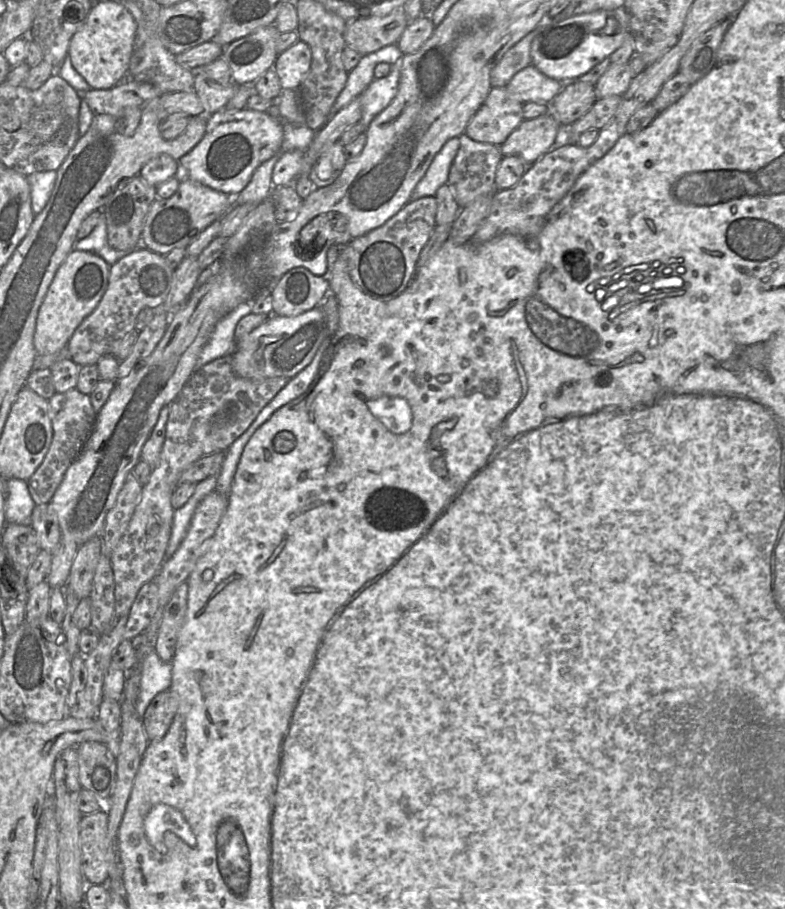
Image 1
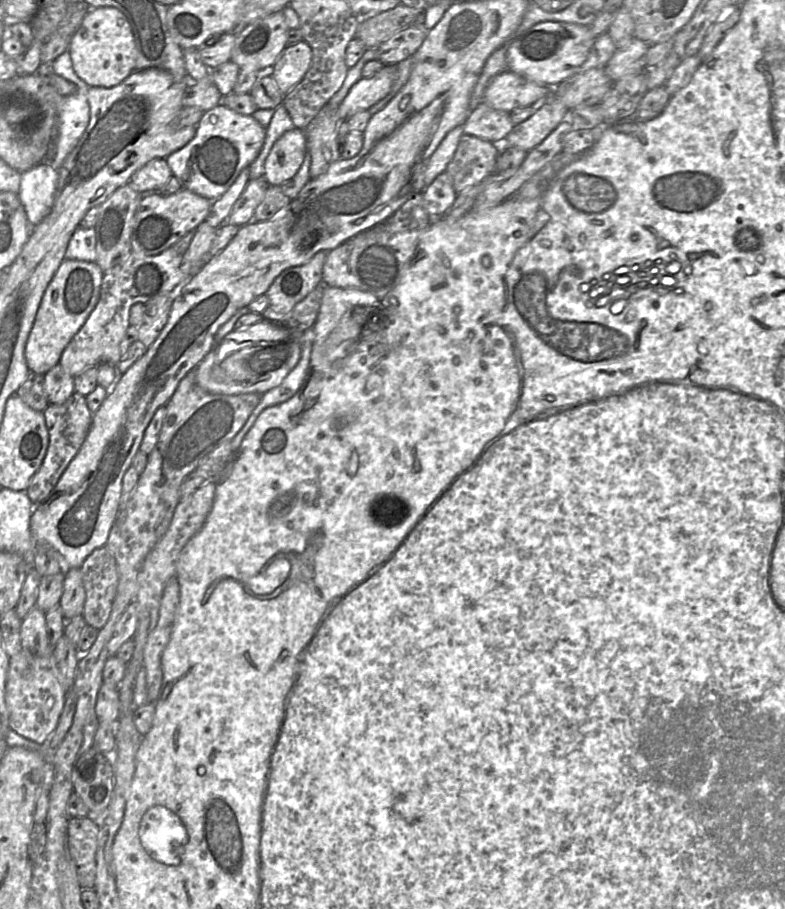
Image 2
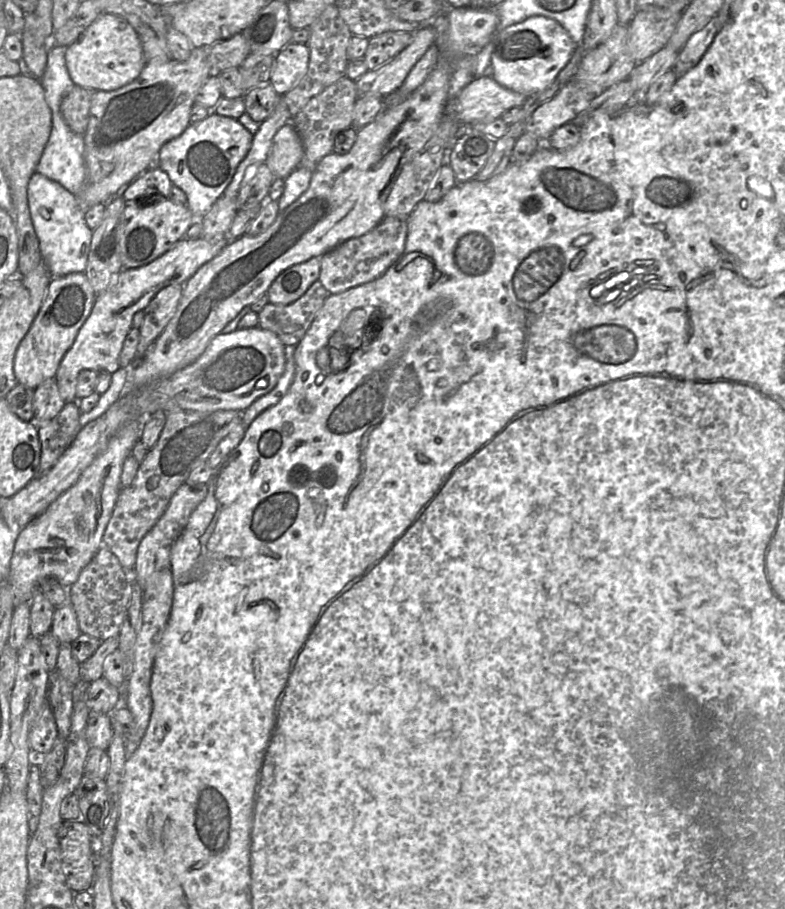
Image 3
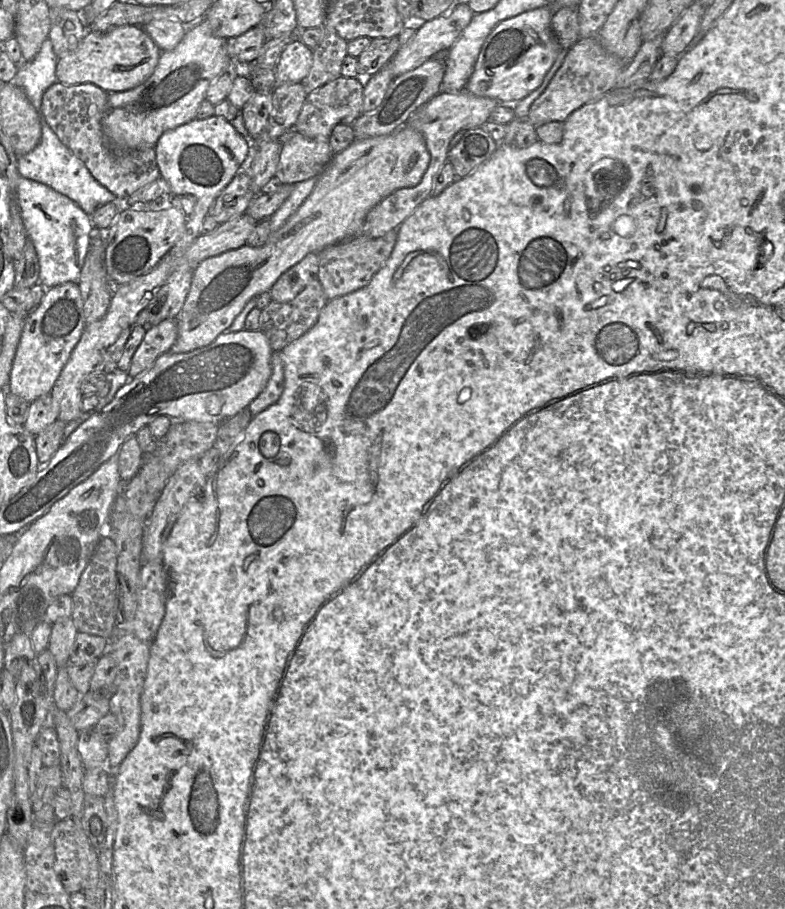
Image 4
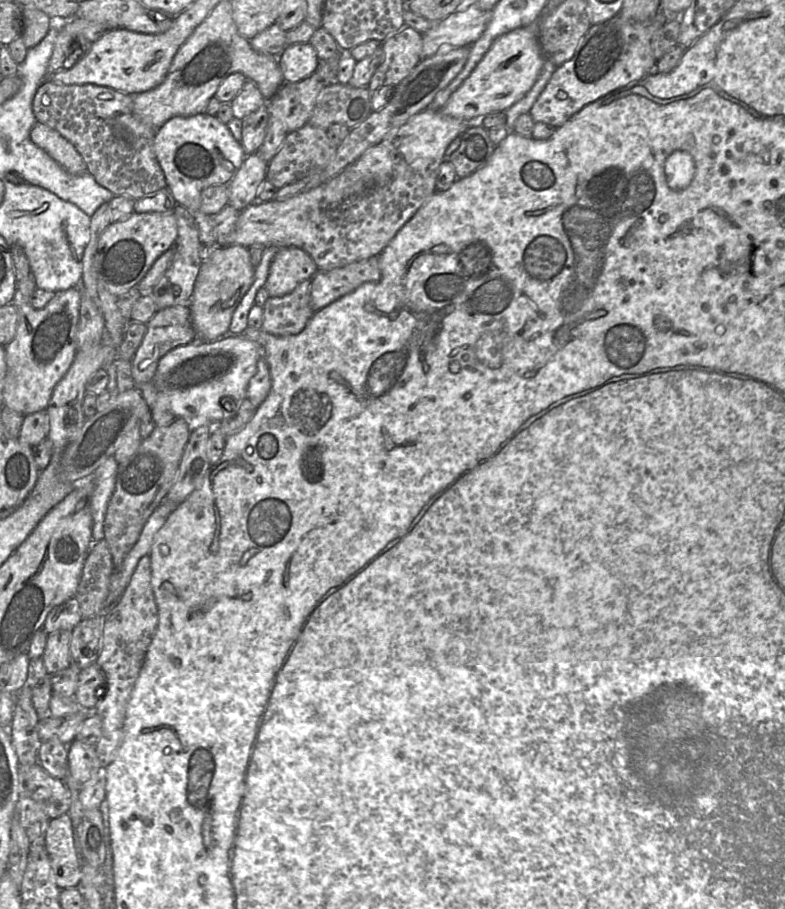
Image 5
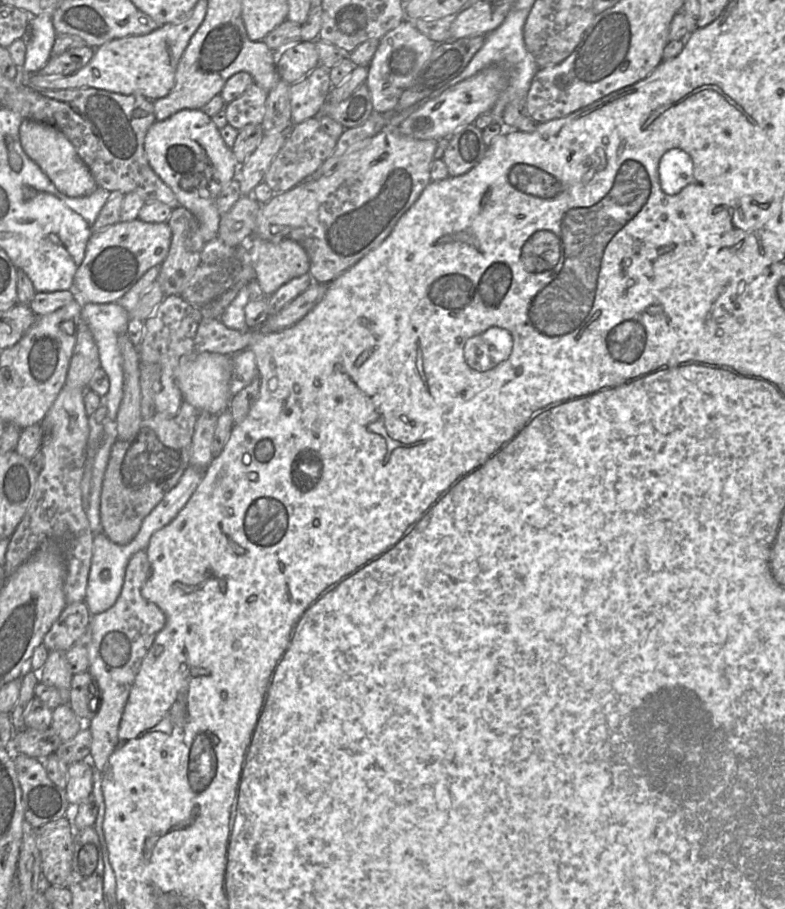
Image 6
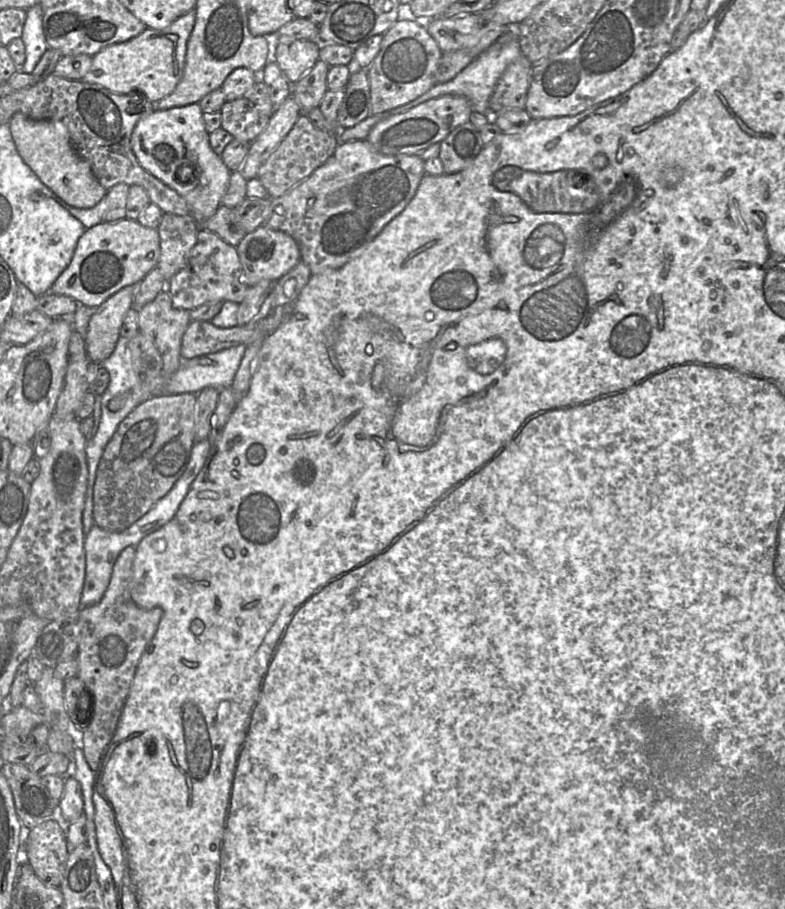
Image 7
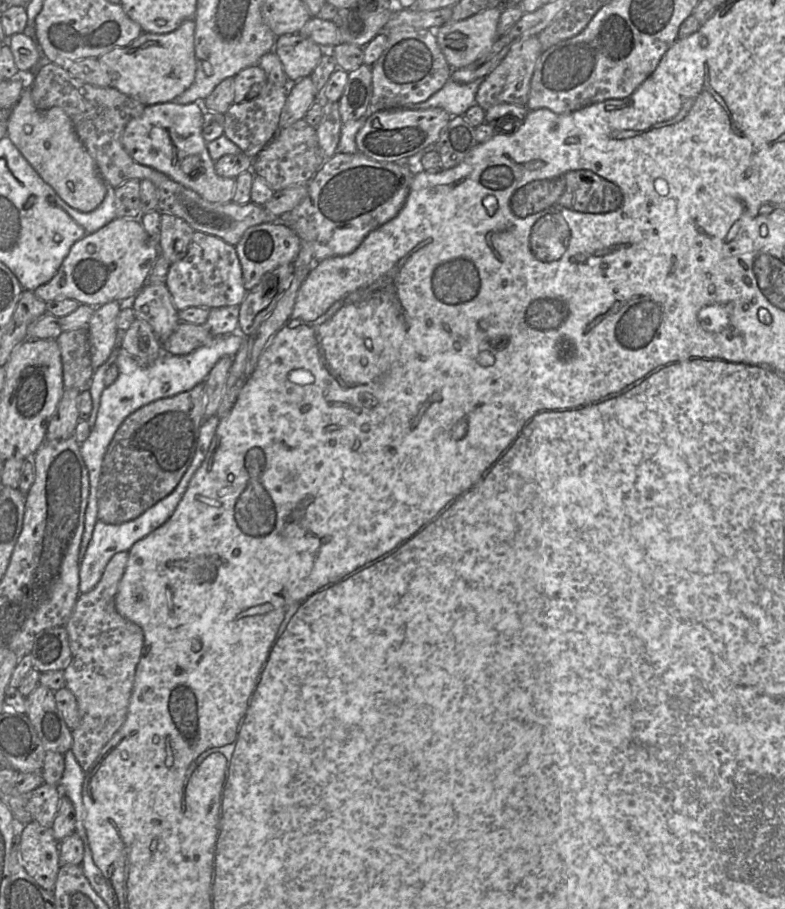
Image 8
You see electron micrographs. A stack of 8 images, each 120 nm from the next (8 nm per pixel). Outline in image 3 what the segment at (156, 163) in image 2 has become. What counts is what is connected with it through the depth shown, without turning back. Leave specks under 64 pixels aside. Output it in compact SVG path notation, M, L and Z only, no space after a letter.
M152 166L119 193L126 201L151 204L170 198L173 183L159 166Z

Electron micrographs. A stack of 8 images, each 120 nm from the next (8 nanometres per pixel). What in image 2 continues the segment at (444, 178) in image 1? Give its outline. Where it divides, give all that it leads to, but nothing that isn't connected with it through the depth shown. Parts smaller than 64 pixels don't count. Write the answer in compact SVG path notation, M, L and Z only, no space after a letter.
M463 125L452 129L429 158L425 169L426 187L429 186L439 174L446 171L463 134L465 134Z

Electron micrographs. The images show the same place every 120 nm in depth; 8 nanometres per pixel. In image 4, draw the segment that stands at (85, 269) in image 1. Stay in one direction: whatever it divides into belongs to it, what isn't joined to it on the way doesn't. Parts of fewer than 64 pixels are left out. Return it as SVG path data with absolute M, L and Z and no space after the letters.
M66 282L47 288L39 305L26 315L8 391L30 403L51 393L85 327L83 299L78 283Z

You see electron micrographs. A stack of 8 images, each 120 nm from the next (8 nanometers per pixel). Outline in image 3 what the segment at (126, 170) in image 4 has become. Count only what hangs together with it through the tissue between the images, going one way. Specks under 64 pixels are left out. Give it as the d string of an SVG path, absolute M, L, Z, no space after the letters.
M75 85L62 99L61 115L69 128L81 135L85 135L89 117L92 96L95 91Z

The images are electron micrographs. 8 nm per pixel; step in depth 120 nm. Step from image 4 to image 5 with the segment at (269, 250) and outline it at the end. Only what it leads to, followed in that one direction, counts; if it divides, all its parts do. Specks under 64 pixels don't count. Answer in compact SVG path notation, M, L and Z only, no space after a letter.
M221 246L205 253L189 302L196 340L211 342L229 334L232 315L253 284L254 277L255 267L246 247Z

